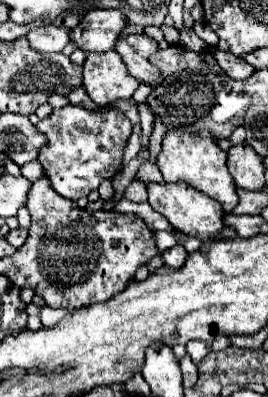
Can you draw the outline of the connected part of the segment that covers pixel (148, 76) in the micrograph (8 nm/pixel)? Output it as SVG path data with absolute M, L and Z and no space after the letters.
M122 36L122 40L118 40L118 44L116 44L116 52L122 56L124 64L128 66L128 72L130 72L134 78L138 78L140 82L144 82L144 84L148 84L148 86L152 86L152 88L158 88L158 86L162 84L164 78L162 78L162 74L158 72L158 68L152 66L146 58L138 56L138 52L134 52L134 48L126 46L124 36Z

